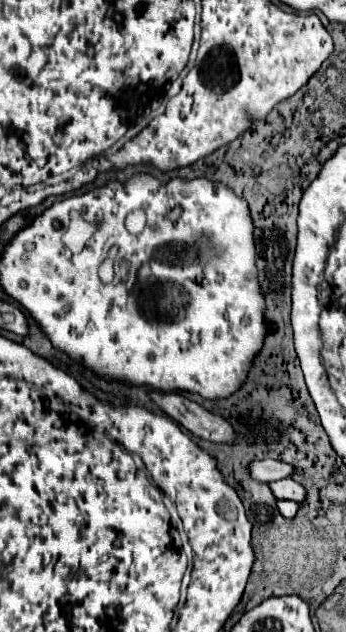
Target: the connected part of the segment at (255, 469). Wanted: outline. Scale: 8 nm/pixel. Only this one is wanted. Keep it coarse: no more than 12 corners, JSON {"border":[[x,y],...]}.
{"border":[[254,460],[248,472],[258,482],[288,478],[294,468],[280,460]]}

